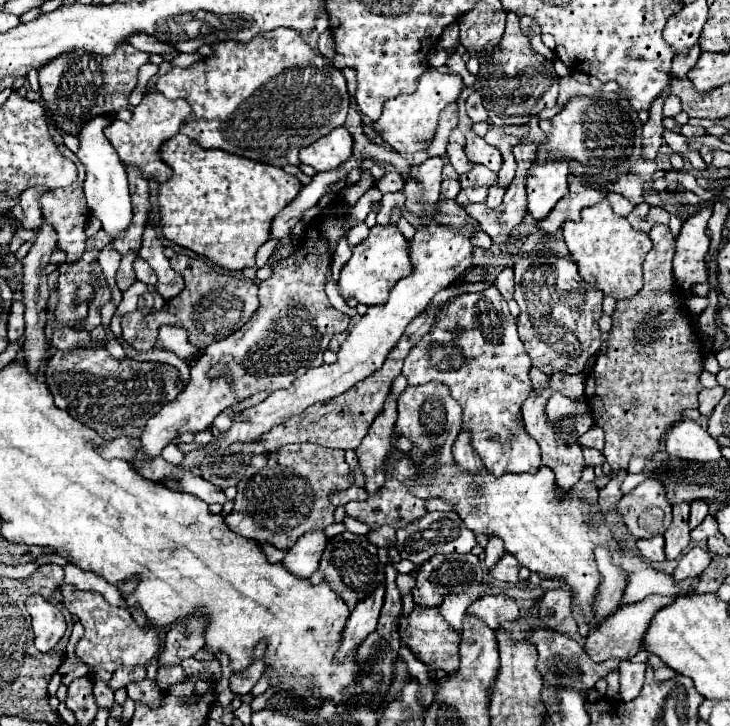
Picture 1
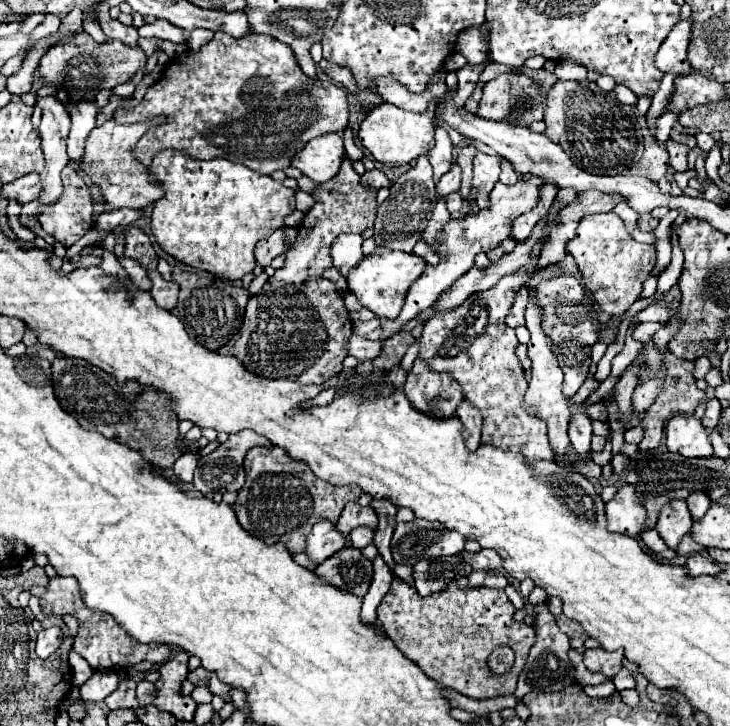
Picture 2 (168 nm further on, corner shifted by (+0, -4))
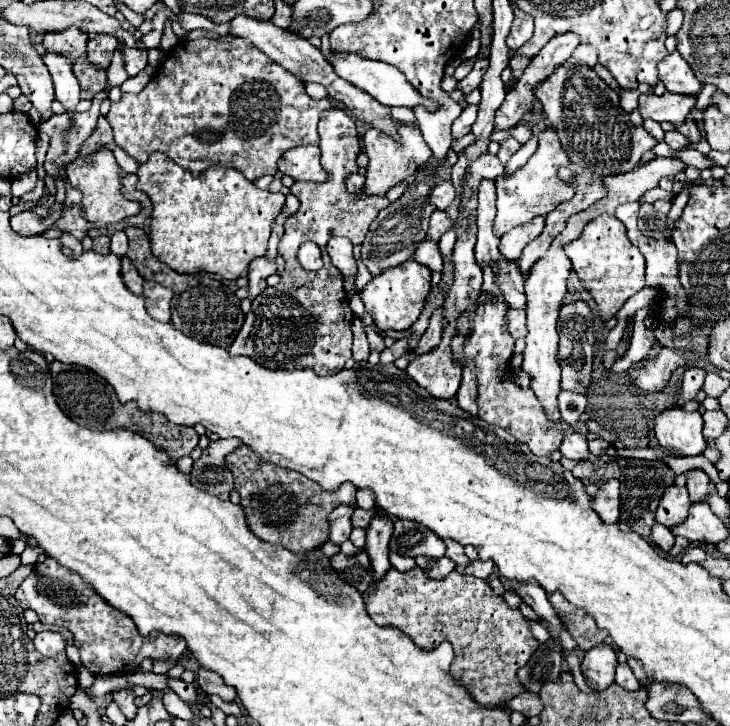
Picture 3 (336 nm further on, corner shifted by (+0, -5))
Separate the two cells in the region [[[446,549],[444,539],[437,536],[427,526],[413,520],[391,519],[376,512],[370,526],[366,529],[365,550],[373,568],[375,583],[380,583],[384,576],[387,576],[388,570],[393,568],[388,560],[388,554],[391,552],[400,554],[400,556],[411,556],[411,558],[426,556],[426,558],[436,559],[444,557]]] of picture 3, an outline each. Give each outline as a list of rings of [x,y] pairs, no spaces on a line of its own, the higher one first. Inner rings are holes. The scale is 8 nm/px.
[[[376,512],[366,529],[365,550],[369,556],[375,583],[380,583],[387,576],[390,566],[389,543],[393,531],[393,519]]]
[[[393,519],[393,531],[389,543],[389,553],[400,556],[426,556],[426,558],[442,558],[446,554],[444,539],[434,531],[413,520]]]

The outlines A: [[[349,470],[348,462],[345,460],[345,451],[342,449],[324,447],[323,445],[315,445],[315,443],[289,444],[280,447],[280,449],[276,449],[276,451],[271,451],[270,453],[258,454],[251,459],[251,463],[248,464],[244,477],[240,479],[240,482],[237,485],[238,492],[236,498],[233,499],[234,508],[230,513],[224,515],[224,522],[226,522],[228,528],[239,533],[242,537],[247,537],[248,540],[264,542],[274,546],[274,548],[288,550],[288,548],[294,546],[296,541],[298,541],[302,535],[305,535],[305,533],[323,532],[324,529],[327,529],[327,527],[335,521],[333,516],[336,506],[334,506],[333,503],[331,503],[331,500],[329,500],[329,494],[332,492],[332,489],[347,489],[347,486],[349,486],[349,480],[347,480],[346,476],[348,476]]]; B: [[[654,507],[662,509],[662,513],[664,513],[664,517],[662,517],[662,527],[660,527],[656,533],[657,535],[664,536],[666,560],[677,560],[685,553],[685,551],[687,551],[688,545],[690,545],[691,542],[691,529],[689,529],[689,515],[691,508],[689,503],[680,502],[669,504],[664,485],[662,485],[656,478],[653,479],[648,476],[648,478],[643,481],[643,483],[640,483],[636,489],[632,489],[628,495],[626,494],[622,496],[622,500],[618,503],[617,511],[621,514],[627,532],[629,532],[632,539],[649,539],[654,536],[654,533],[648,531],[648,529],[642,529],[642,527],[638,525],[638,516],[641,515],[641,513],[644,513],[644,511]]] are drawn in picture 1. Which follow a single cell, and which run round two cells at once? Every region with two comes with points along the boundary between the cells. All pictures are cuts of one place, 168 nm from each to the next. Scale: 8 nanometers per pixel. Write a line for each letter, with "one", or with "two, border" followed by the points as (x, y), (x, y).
A: one
B: two, border (672, 504), (672, 517), (663, 534)

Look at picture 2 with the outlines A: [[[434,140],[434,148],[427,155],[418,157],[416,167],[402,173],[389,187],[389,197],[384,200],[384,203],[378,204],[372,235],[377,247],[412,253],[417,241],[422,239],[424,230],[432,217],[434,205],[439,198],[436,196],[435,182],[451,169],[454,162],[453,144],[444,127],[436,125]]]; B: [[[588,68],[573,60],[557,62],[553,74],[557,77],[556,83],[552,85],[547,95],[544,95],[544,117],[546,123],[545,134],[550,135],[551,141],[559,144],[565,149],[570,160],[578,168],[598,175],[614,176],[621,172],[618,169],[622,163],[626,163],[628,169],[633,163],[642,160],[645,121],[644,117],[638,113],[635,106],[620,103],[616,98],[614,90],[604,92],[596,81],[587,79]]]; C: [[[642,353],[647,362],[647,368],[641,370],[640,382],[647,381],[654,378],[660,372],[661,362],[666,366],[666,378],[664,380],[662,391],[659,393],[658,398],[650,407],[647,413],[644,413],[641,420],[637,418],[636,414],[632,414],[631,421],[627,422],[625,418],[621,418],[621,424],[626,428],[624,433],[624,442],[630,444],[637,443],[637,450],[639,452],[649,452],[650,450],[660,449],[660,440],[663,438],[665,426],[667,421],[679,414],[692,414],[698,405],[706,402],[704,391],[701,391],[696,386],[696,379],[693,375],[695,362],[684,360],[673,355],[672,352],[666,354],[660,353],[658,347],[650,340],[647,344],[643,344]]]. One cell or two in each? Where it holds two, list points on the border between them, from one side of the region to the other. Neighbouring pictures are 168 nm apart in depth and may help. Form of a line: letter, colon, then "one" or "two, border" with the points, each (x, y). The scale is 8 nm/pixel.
A: two, border (427, 155), (427, 160), (432, 167), (434, 182)
B: two, border (586, 78), (581, 80), (557, 79)
C: two, border (625, 427), (639, 424), (643, 428), (643, 436), (638, 444)

